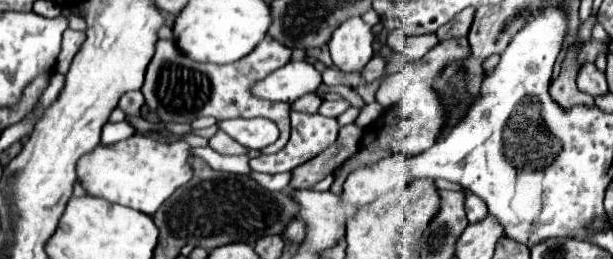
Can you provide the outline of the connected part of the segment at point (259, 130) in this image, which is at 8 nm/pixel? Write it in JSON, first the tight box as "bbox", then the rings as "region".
{"bbox":[219,119,279,149],"region":[[[225,119],[219,129],[249,149],[263,149],[279,137],[277,125],[269,119]]]}

